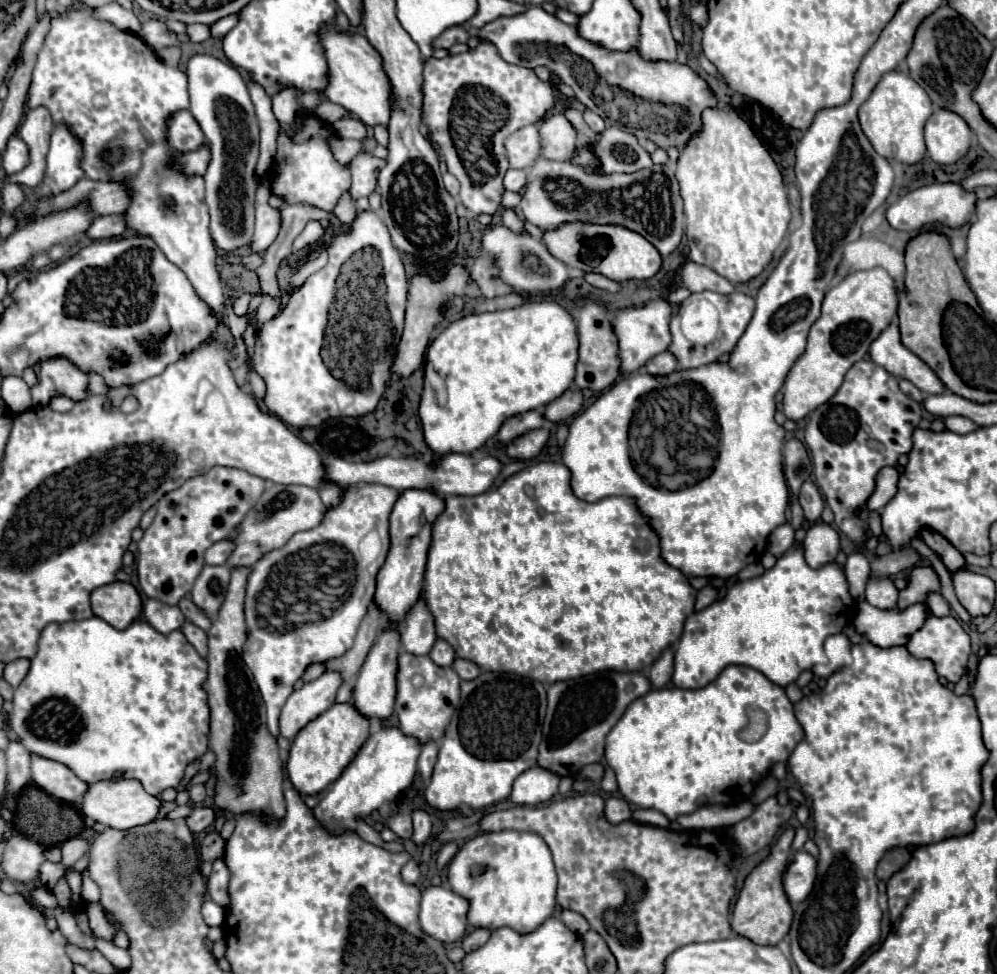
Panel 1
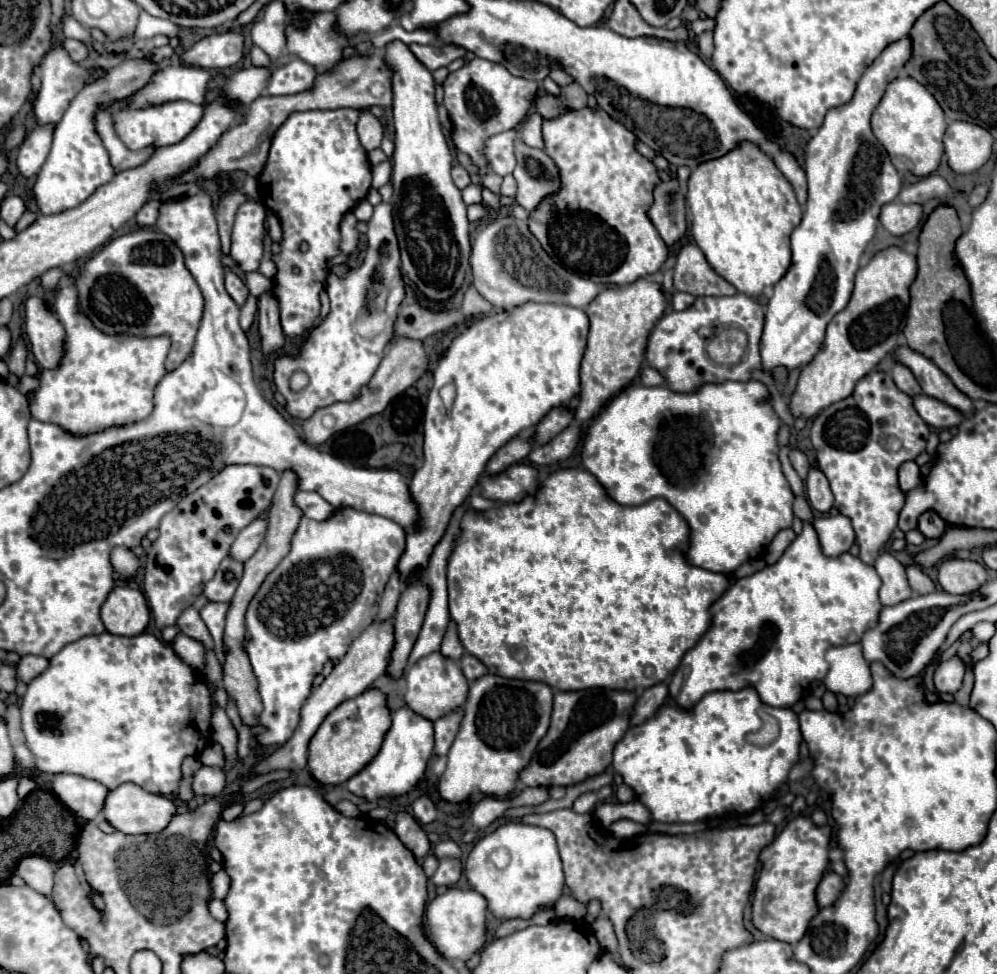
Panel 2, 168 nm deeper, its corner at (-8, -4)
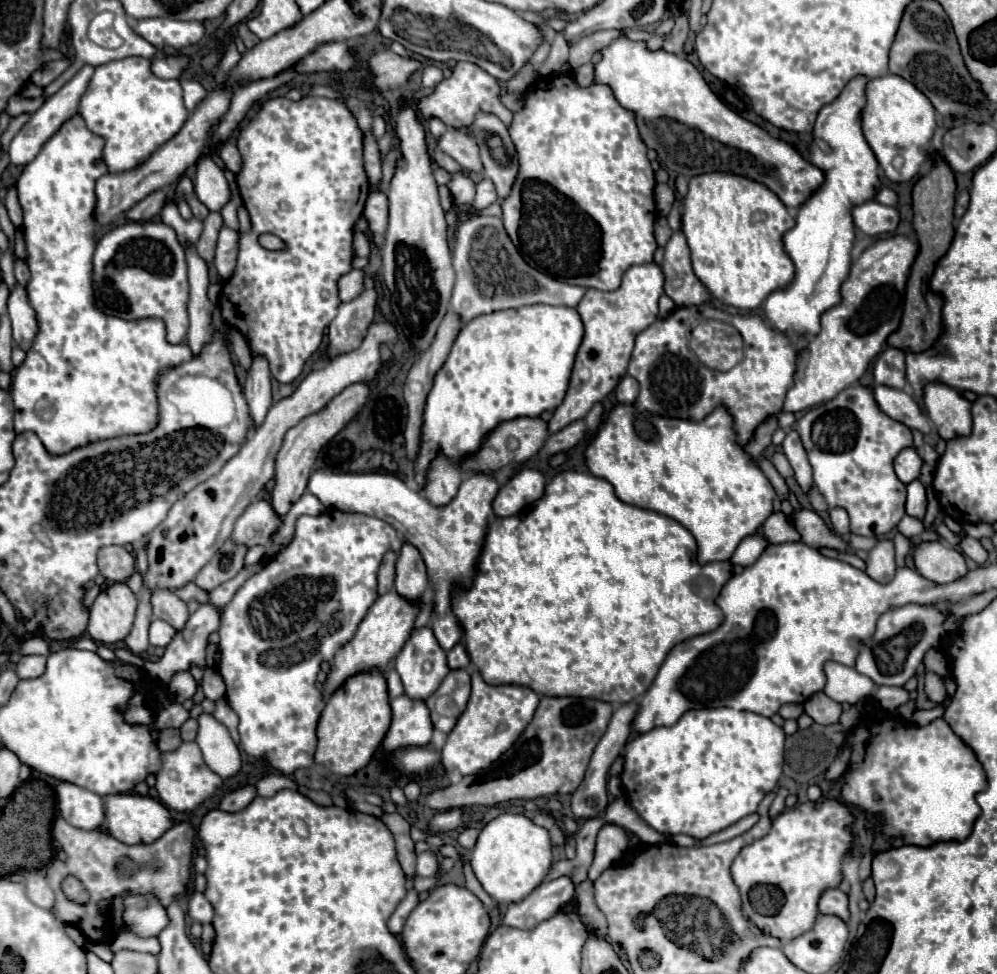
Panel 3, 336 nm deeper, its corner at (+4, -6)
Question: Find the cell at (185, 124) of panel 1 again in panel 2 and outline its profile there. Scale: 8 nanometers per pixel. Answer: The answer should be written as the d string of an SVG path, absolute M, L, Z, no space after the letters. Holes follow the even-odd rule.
M174 101L174 103L164 103L158 107L146 107L146 109L124 109L122 105L114 105L112 107L112 115L114 115L114 127L122 139L122 143L128 149L142 149L146 145L176 145L182 139L186 139L186 135L190 135L194 131L194 127L200 123L202 115L204 115L204 107L202 105L192 105L186 101Z

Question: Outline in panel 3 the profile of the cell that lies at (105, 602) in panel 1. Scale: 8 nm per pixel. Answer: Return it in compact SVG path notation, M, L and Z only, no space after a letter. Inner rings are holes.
M114 583L104 589L90 607L88 635L96 643L114 645L124 641L136 617L136 595L126 583Z

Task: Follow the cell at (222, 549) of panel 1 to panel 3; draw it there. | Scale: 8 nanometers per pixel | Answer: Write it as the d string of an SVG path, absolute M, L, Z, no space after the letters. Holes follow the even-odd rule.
M268 499L252 501L246 511L238 517L232 537L240 545L268 545L270 537L280 529L282 517L274 511Z

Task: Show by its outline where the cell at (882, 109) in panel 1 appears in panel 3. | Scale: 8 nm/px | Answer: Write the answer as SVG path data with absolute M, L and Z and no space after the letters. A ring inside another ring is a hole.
M884 75L866 83L866 107L862 115L862 131L872 147L878 165L890 181L902 183L918 175L922 163L930 155L930 139L936 129L936 109L928 97L918 91L910 81L898 75ZM902 157L902 165L896 167L896 159Z

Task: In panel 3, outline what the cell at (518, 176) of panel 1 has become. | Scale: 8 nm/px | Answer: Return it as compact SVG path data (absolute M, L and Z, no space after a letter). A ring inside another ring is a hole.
M482 179L482 181L476 185L476 197L474 197L474 201L472 201L472 207L474 207L476 211L482 211L482 209L486 209L488 205L492 205L494 201L498 201L494 183Z

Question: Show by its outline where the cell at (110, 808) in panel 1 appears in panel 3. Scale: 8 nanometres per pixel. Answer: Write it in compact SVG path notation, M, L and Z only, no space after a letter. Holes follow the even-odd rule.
M122 793L106 797L106 827L114 839L126 845L138 845L138 843L154 843L156 839L160 839L172 827L172 819L170 811L166 811L166 807L160 801L136 793L134 795Z

